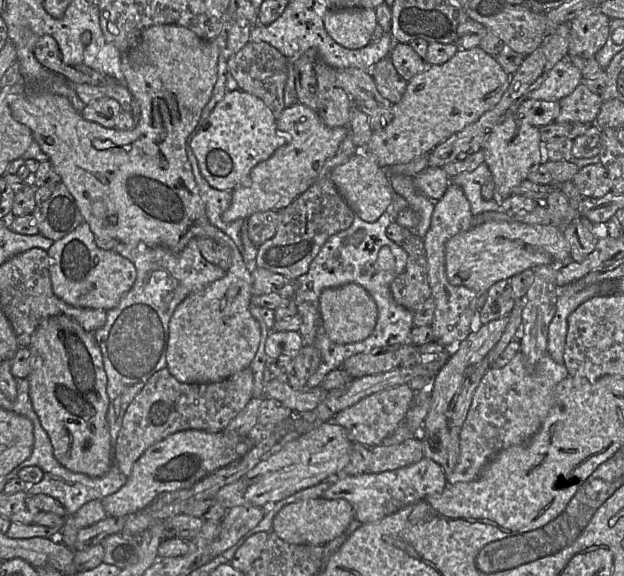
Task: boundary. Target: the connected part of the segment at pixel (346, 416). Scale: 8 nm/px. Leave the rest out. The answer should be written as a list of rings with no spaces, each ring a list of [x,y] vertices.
[[[408,384],[384,389],[339,412],[333,421],[346,430],[347,437],[352,443],[358,442],[372,448],[380,445],[401,425],[413,404],[414,394]]]

